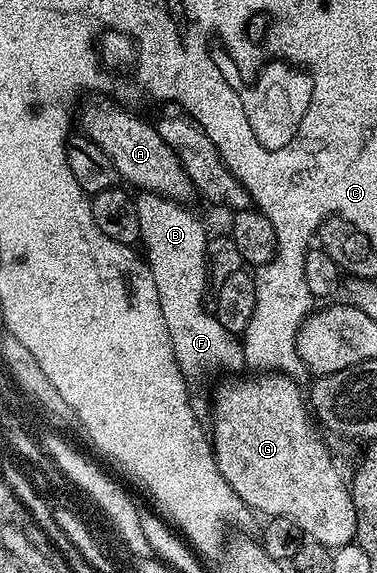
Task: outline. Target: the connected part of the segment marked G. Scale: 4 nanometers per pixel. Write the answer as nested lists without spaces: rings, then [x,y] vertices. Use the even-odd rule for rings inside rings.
[[[261,373],[257,379],[225,379],[213,391],[213,431],[211,427],[211,442],[213,445],[213,456],[219,465],[219,473],[227,481],[227,485],[231,485],[231,489],[245,503],[245,506],[254,512],[262,511],[265,517],[282,515],[283,517],[291,517],[291,521],[295,521],[299,525],[299,529],[305,531],[306,536],[314,543],[322,543],[323,546],[330,549],[336,549],[354,542],[357,538],[357,514],[355,513],[355,505],[353,504],[353,492],[350,484],[343,476],[337,472],[337,467],[333,464],[333,459],[329,456],[329,451],[325,448],[325,443],[321,440],[319,432],[313,428],[315,425],[314,416],[311,414],[310,408],[307,406],[306,396],[303,394],[302,388],[289,375],[278,375],[276,373]]]

